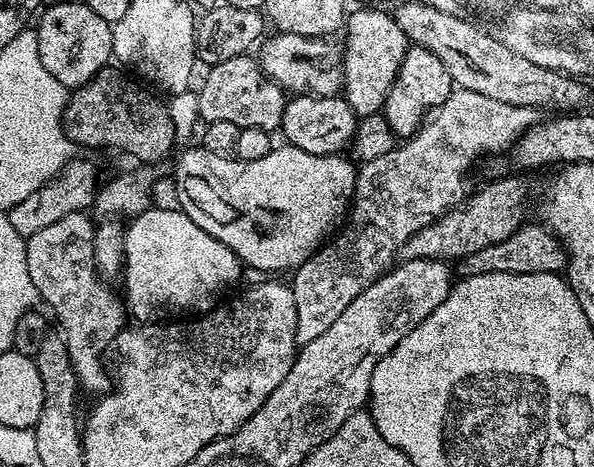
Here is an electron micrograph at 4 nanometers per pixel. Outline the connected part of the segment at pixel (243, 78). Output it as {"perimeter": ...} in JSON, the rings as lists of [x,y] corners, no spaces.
{"perimeter":[[[243,54],[234,56],[234,60],[222,60],[222,64],[211,67],[207,73],[197,93],[199,117],[205,123],[230,120],[230,124],[246,128],[279,131],[286,94],[277,82],[271,82],[264,75],[255,57]]]}

